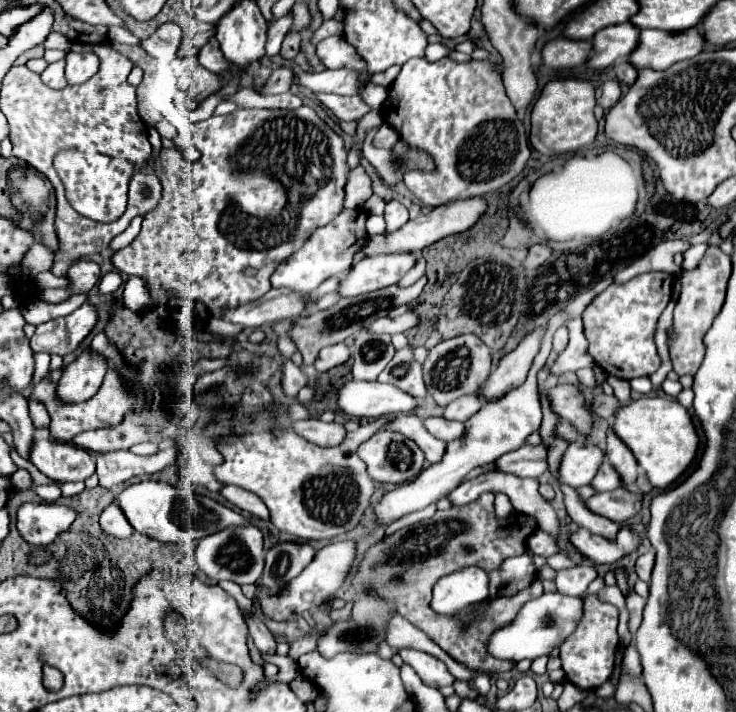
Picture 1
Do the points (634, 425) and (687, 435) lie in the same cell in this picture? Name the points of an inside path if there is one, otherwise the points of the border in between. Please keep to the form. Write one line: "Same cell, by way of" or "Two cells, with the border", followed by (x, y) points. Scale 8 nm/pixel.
Same cell, by way of (647, 426)

